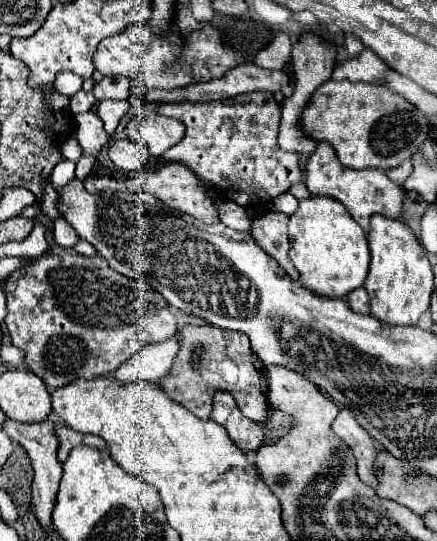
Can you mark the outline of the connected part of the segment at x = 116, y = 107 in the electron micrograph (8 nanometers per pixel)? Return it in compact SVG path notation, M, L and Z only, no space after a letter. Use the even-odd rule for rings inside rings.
M101 100L97 106L97 114L105 124L105 132L113 134L121 116L129 110L129 102L119 102L119 100Z

